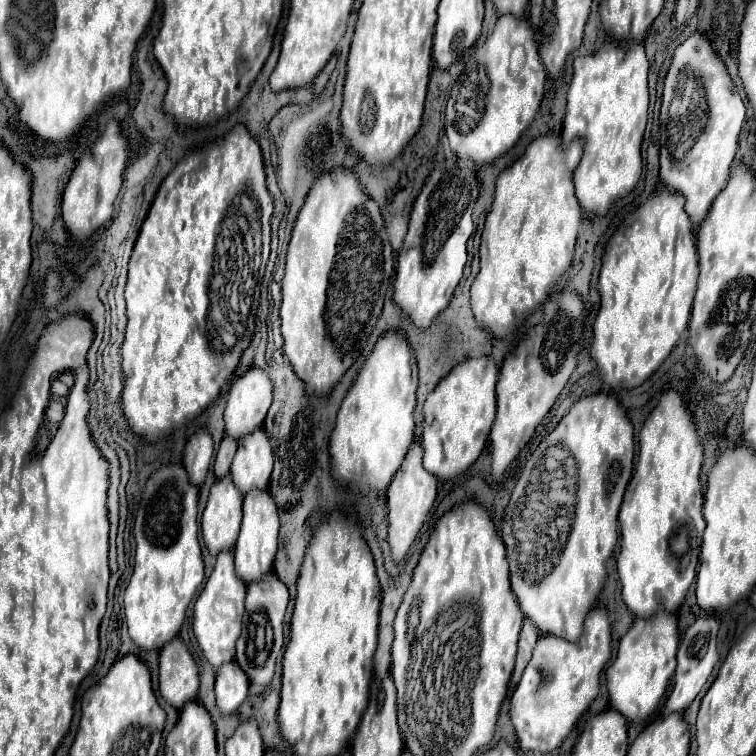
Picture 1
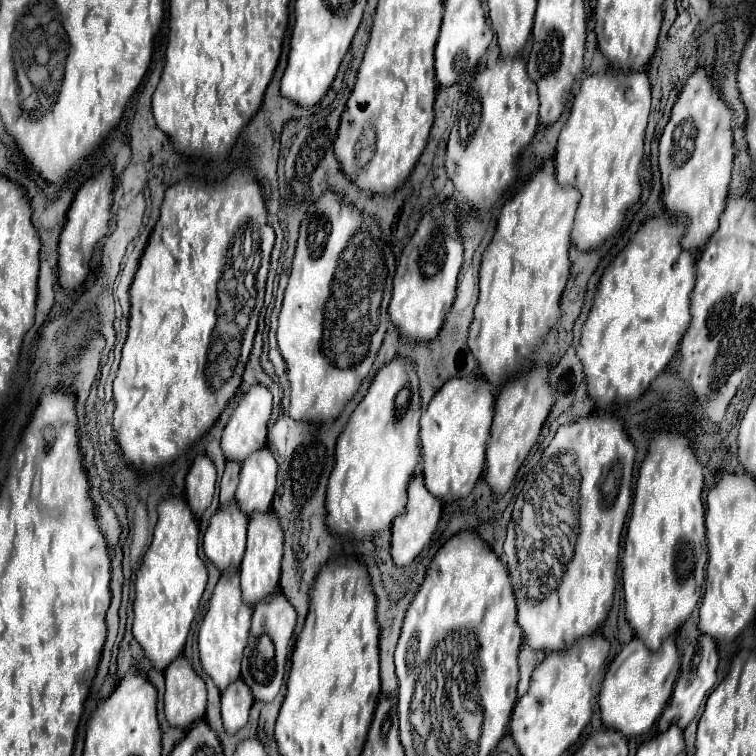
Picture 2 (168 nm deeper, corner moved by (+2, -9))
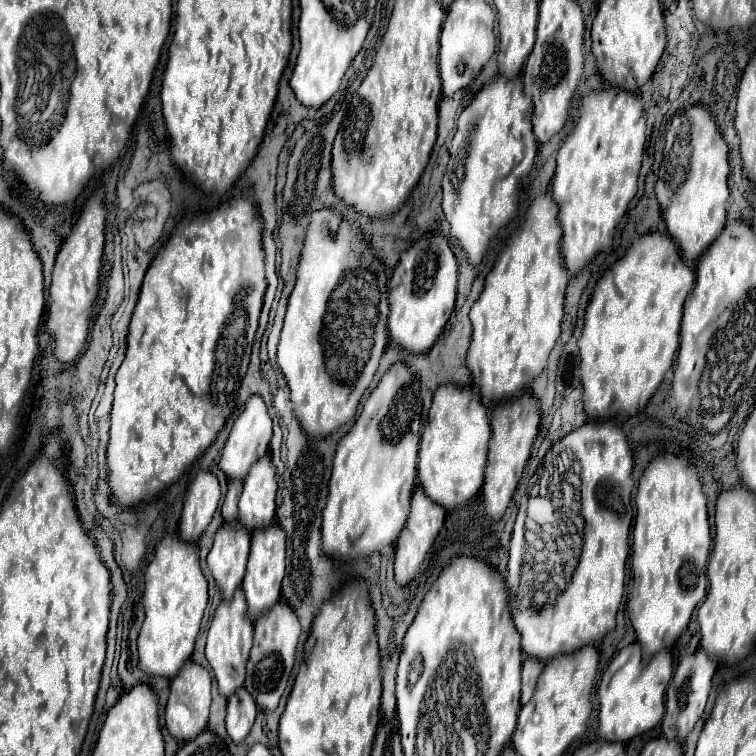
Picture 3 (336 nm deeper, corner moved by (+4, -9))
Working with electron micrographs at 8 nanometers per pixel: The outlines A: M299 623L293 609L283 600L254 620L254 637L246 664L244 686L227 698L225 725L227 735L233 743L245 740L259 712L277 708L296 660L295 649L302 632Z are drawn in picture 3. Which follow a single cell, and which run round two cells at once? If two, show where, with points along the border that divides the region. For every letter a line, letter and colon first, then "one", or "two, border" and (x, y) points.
A: two, border (244, 685), (244, 688), (251, 695), (260, 711)

